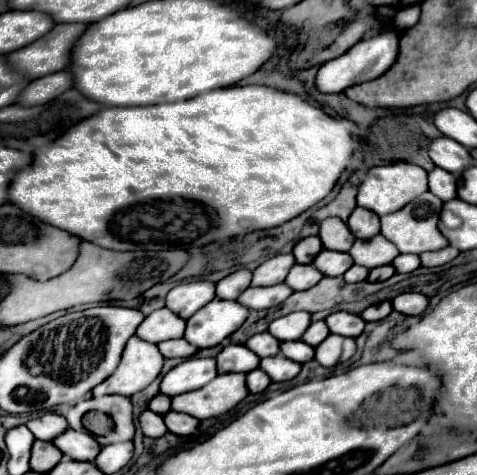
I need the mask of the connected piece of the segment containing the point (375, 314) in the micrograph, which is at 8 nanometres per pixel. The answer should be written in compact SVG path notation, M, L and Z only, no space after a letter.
M382 301L376 303L372 307L368 307L366 311L362 311L362 319L364 321L382 321L392 313L392 303L390 301Z

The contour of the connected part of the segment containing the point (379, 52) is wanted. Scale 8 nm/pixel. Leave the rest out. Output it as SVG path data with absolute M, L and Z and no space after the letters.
M390 29L386 33L380 33L376 37L370 37L370 39L364 39L360 43L356 43L354 47L350 47L350 51L346 51L344 55L332 59L330 63L324 63L316 75L316 87L322 91L322 93L340 93L340 91L346 91L348 87L352 85L358 85L358 83L366 83L366 81L372 81L380 75L384 75L398 59L398 31Z

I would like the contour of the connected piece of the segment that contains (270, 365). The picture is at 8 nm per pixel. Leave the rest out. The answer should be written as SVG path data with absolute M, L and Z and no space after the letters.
M276 355L276 357L270 357L270 359L262 359L260 369L266 371L272 381L288 381L288 379L294 379L300 373L302 365L292 363L284 355Z

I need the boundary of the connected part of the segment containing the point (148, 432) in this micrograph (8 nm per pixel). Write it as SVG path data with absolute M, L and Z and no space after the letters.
M146 409L142 415L140 415L140 425L142 425L142 431L146 437L164 437L168 433L166 429L166 423L164 423L164 417L162 415L156 415L154 411Z

